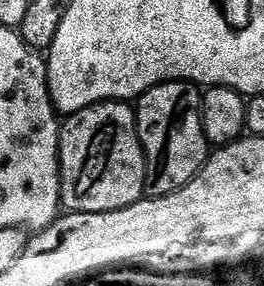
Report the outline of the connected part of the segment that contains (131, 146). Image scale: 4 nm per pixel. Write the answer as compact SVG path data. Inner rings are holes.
M128 102L96 103L64 120L61 128L61 205L69 213L107 213L127 209L145 195L145 150L137 132L137 113Z

